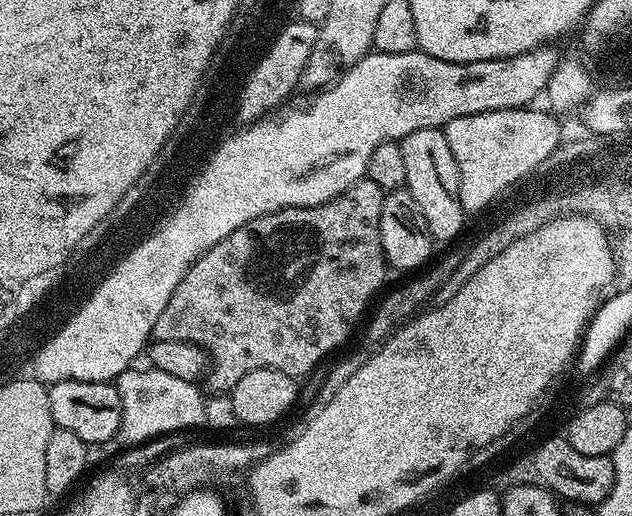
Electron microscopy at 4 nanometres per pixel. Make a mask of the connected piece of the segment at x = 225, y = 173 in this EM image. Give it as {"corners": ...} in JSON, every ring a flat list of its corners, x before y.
{"corners":[[419,48,410,52,402,52,401,54,369,52,365,58,358,60,353,66,347,67,335,82,323,87,319,92,313,93,309,97,312,99,301,110,285,109,283,112,273,113,271,116,262,118,258,122,245,125,241,129,244,130,241,134,233,133,231,135,230,150,225,162,218,163,212,158,204,164,207,169,207,174,204,174,203,181,200,181,199,185,195,185,195,189,192,189,190,198,184,202,183,209,180,209,179,213,176,213,175,217,172,217,171,223,162,232,151,235,147,242,136,242,127,251,129,254,97,284,96,291,85,300,84,307,81,310,77,309,72,314,72,325,68,326,67,330,64,330,64,333,60,334,60,337,56,338,51,346,48,346,47,350,44,350,43,354,40,355,40,363,34,366,35,377,45,384,61,382,62,380,112,382,123,370,129,369,135,363,132,361,139,354,141,357,145,353,146,347,153,337,152,329,154,328,154,324,158,324,158,316,162,316,162,308,166,308,166,304,170,304,170,296,174,292,174,288,178,288,182,276,186,276,186,272,191,268,192,262,200,250,206,253,214,244,226,240,226,236,230,236,230,232,242,228,250,220,254,220,255,218,261,218,267,214,284,210,287,206,321,206,322,204,326,204,330,199,337,198,339,194,345,194,355,182,360,181,361,178,367,175,368,165,374,156,374,152,384,142,396,142,407,136,410,132,421,130,422,128,443,128,447,126,450,120,458,120,458,116,474,116,478,112,519,110,521,108,531,107,535,103,532,101,540,93,545,93,548,90,548,81,552,73,555,72,557,65,558,58,555,58,548,51,548,48,522,52,518,56,510,56,509,58,478,60,477,62,447,62,446,60,438,60,434,56,425,54]]}

